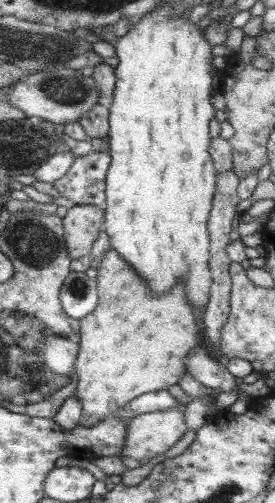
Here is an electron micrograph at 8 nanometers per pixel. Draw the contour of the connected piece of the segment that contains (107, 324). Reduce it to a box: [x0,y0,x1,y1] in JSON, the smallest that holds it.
[74,248,204,418]

